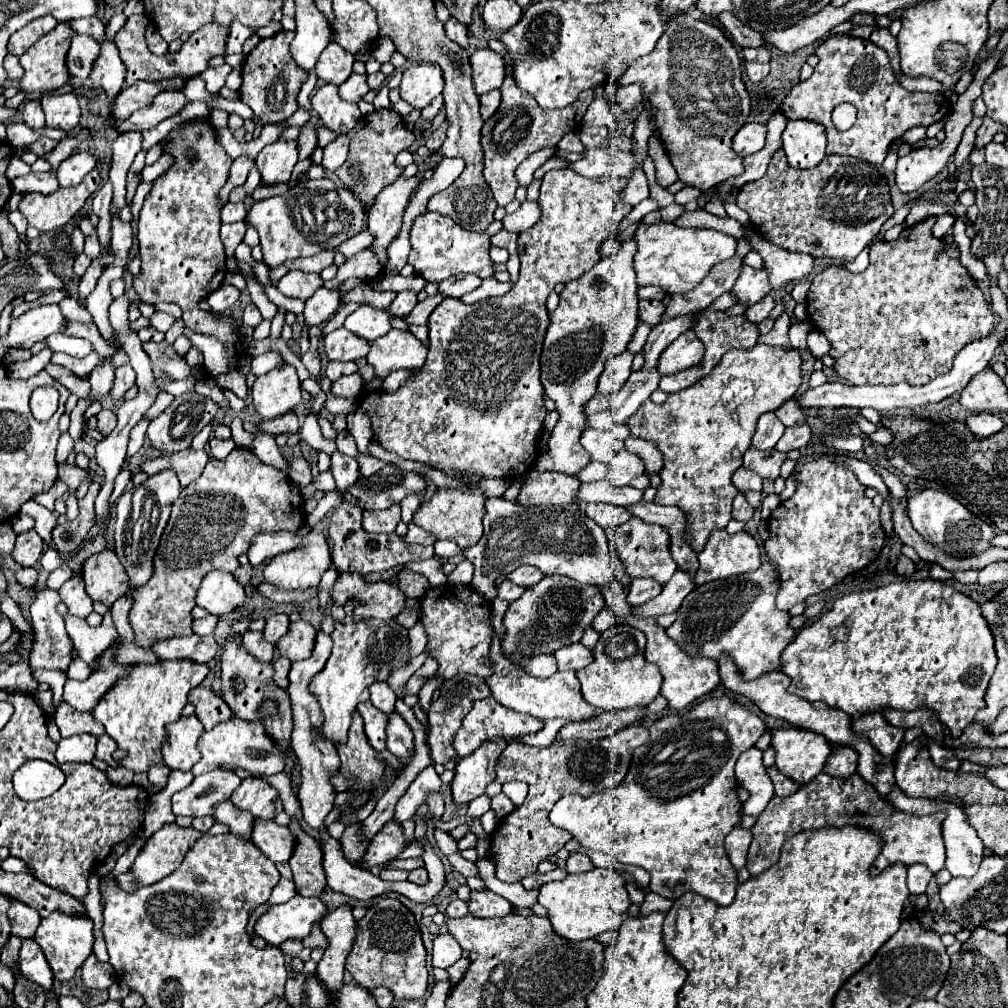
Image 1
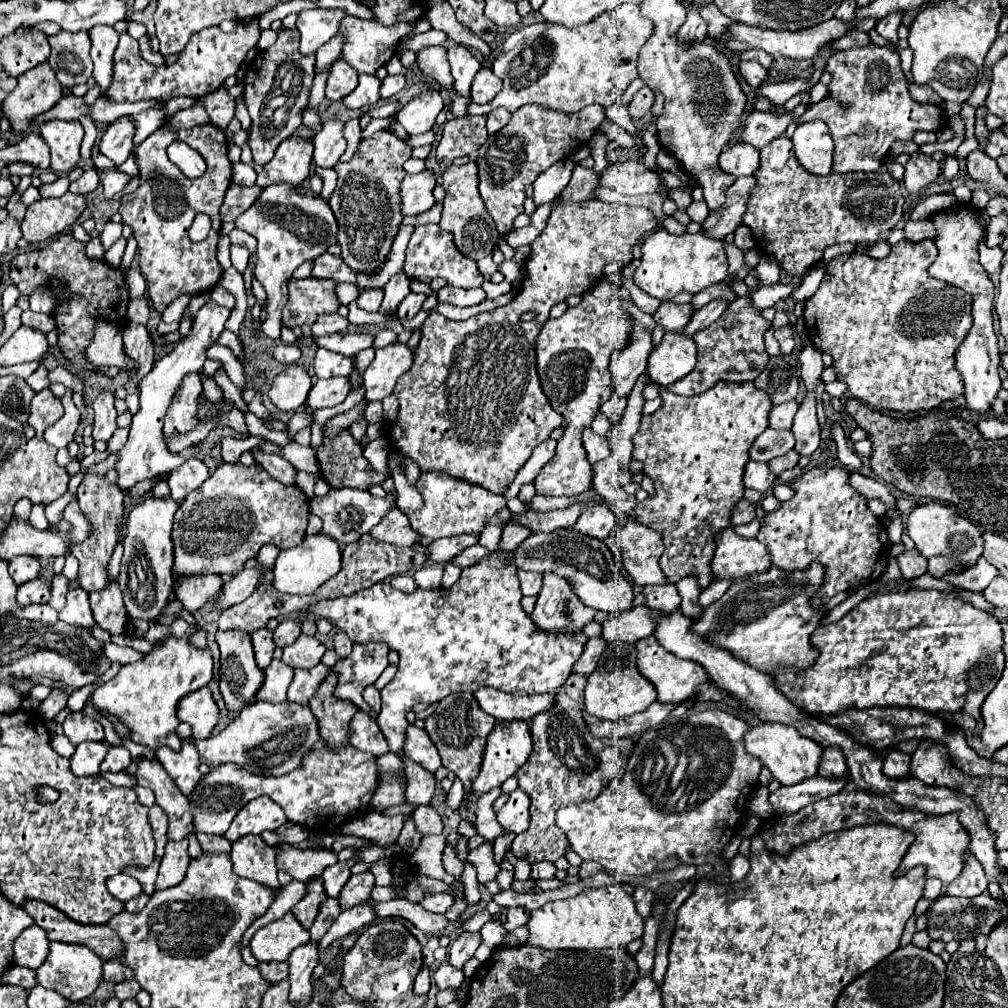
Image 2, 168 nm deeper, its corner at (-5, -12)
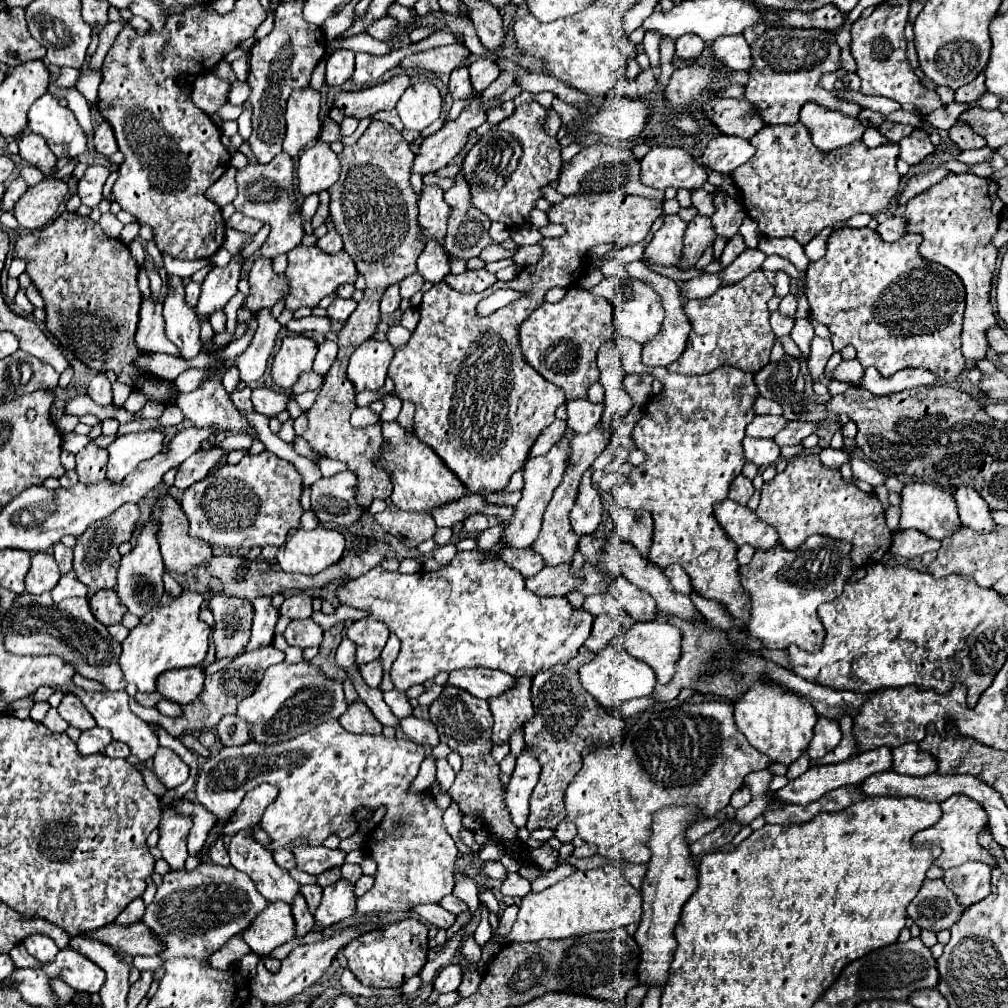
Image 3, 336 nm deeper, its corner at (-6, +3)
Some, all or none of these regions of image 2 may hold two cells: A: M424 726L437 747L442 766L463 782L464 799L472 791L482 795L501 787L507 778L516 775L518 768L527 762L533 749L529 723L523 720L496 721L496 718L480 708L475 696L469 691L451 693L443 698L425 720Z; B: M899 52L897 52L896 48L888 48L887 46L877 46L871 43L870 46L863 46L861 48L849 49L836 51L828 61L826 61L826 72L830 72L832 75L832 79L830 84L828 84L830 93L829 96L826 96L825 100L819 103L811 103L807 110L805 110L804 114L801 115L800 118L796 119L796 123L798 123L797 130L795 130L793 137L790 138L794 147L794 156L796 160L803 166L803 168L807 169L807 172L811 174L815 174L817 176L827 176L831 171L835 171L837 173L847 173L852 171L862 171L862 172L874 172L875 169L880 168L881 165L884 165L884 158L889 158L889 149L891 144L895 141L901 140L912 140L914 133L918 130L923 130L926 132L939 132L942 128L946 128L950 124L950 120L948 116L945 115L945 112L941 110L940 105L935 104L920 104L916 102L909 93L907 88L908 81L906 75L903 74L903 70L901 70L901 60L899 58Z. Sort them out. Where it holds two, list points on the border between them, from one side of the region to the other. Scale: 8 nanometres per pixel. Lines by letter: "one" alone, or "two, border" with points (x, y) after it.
A: two, border (496, 721), (486, 736), (480, 769), (471, 782), (472, 790)
B: two, border (798, 124), (813, 119), (820, 119), (829, 129), (834, 143), (832, 170)

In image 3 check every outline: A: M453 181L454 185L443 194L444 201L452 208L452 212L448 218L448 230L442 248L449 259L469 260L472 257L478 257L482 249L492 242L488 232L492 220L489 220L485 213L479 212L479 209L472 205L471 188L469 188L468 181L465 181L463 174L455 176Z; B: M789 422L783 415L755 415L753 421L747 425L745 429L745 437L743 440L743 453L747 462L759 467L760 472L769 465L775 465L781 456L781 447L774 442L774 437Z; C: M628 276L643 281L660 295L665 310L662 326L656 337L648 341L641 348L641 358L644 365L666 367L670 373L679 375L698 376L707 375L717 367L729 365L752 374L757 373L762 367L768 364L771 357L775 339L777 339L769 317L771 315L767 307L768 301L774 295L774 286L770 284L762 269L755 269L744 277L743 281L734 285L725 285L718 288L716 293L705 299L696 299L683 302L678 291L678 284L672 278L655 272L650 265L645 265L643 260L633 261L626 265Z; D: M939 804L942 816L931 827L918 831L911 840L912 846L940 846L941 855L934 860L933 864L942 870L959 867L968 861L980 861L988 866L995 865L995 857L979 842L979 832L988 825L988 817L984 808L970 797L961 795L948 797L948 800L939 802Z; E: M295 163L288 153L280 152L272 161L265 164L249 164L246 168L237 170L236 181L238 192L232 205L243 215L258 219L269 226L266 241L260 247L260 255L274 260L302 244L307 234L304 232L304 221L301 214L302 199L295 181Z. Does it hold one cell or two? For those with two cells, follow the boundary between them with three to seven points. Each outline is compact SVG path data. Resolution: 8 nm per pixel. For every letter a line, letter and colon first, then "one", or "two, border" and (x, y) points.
A: one
B: two, border (745, 436), (759, 437), (772, 439)
C: two, border (685, 302), (683, 311), (690, 324), (685, 349), (678, 358), (665, 366)
D: one
E: one

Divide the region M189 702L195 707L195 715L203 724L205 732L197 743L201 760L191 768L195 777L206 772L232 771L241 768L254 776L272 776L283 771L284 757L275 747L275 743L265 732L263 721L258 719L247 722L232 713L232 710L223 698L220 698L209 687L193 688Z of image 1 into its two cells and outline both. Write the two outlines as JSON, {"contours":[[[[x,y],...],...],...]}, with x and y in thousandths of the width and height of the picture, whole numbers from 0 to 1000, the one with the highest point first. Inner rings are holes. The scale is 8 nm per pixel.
{"contours":[[[[202,680],[191,683],[188,689],[188,696],[190,696],[193,701],[193,709],[201,718],[203,725],[210,724],[219,716],[233,712],[233,708],[222,693]]],[[[236,711],[219,716],[210,724],[203,725],[195,737],[199,754],[189,762],[193,771],[204,766],[230,765],[239,762],[252,770],[270,770],[281,765],[282,751],[263,726],[261,715],[245,716]]]]}

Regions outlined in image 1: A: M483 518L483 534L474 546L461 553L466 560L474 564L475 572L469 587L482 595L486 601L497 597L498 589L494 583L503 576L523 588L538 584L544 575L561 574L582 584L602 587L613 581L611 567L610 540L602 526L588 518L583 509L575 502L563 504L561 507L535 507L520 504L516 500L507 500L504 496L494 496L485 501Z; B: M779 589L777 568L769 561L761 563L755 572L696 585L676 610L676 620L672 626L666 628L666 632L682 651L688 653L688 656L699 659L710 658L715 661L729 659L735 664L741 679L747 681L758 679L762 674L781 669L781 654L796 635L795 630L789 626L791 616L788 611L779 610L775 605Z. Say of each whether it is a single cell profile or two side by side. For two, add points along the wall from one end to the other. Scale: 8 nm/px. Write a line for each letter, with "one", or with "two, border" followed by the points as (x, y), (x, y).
A: two, border (545, 574), (537, 567), (525, 564), (520, 565), (506, 576)
B: one

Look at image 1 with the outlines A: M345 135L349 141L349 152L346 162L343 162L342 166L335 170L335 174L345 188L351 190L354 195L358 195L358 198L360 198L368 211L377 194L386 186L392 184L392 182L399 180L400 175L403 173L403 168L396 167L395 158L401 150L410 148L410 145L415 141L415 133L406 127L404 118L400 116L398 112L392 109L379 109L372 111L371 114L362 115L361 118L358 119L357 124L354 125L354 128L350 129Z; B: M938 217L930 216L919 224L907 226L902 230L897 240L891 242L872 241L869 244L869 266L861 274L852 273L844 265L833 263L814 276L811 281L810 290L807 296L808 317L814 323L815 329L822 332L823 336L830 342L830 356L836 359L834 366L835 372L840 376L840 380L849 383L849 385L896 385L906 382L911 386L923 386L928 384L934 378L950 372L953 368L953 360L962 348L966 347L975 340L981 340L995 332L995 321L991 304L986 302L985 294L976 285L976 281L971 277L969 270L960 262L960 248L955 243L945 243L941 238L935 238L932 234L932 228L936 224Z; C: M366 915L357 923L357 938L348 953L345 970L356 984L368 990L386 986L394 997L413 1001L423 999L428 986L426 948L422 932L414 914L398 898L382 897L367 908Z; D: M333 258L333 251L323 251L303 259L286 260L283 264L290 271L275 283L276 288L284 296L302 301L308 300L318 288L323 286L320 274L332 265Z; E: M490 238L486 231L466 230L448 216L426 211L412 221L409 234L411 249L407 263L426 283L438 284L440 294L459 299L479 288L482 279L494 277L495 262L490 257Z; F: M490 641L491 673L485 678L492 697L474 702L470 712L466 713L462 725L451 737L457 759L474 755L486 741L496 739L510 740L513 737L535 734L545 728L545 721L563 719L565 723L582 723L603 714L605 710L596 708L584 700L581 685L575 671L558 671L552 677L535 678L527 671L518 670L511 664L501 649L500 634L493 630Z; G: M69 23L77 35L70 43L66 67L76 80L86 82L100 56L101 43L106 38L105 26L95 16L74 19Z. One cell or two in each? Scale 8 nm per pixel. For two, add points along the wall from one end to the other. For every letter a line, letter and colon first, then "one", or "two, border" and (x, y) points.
A: one
B: one
C: one
D: two, border (290, 270), (295, 269), (319, 274)
E: two, border (481, 279), (475, 274), (461, 272), (444, 279), (438, 284)
F: two, border (492, 697), (513, 711), (520, 711), (523, 714), (532, 715), (544, 721)
G: two, border (77, 34), (83, 32), (91, 35), (100, 44)

